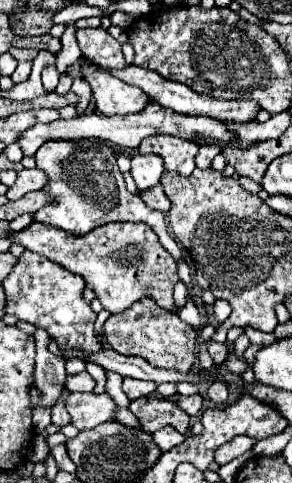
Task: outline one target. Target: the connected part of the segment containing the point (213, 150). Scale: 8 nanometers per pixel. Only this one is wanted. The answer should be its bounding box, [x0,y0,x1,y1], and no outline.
[196,146,218,170]

